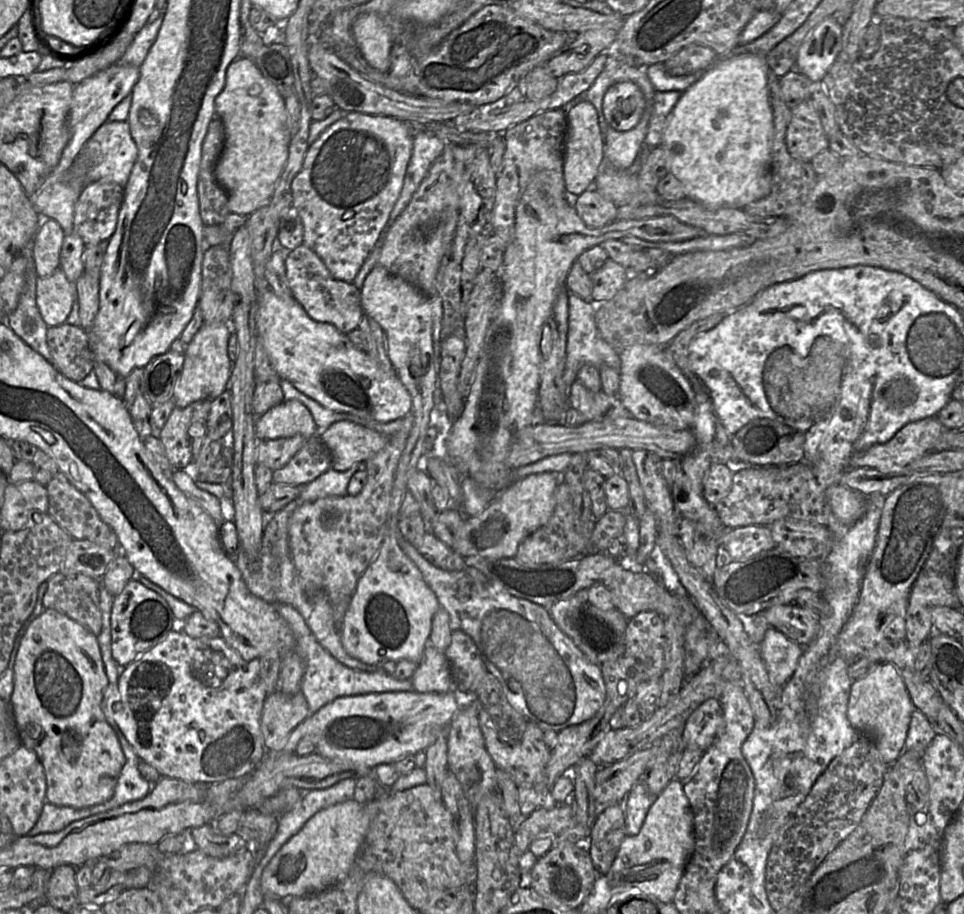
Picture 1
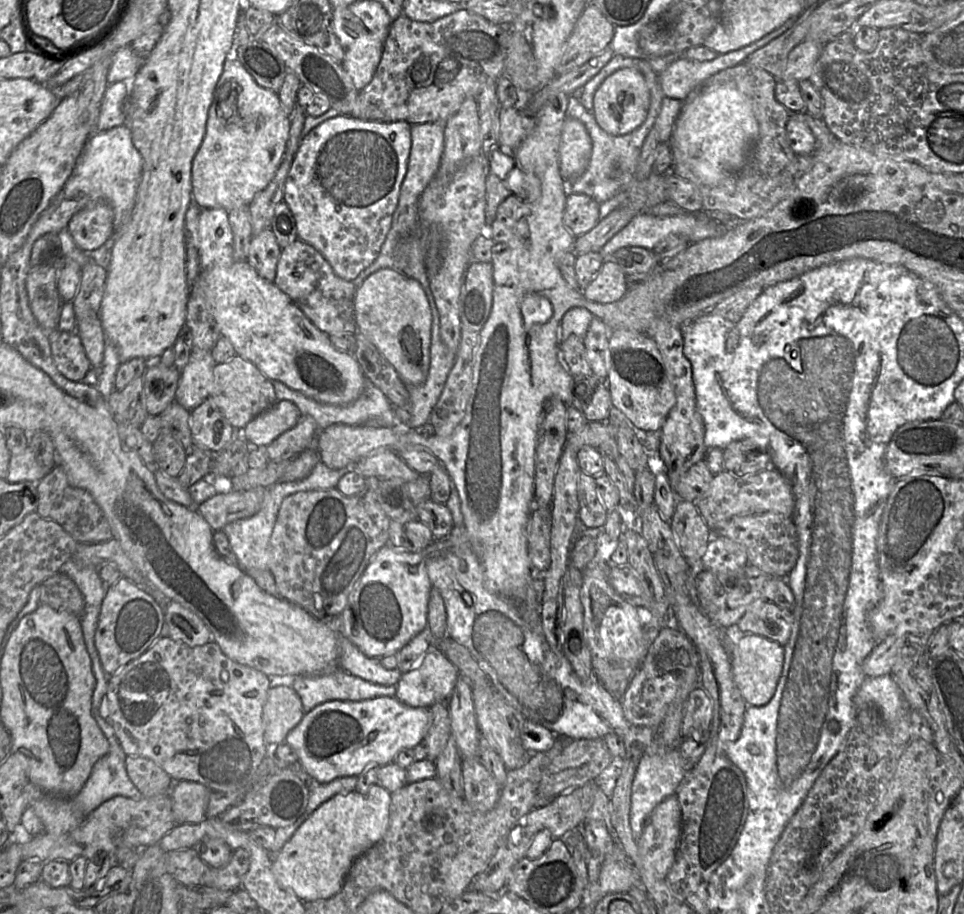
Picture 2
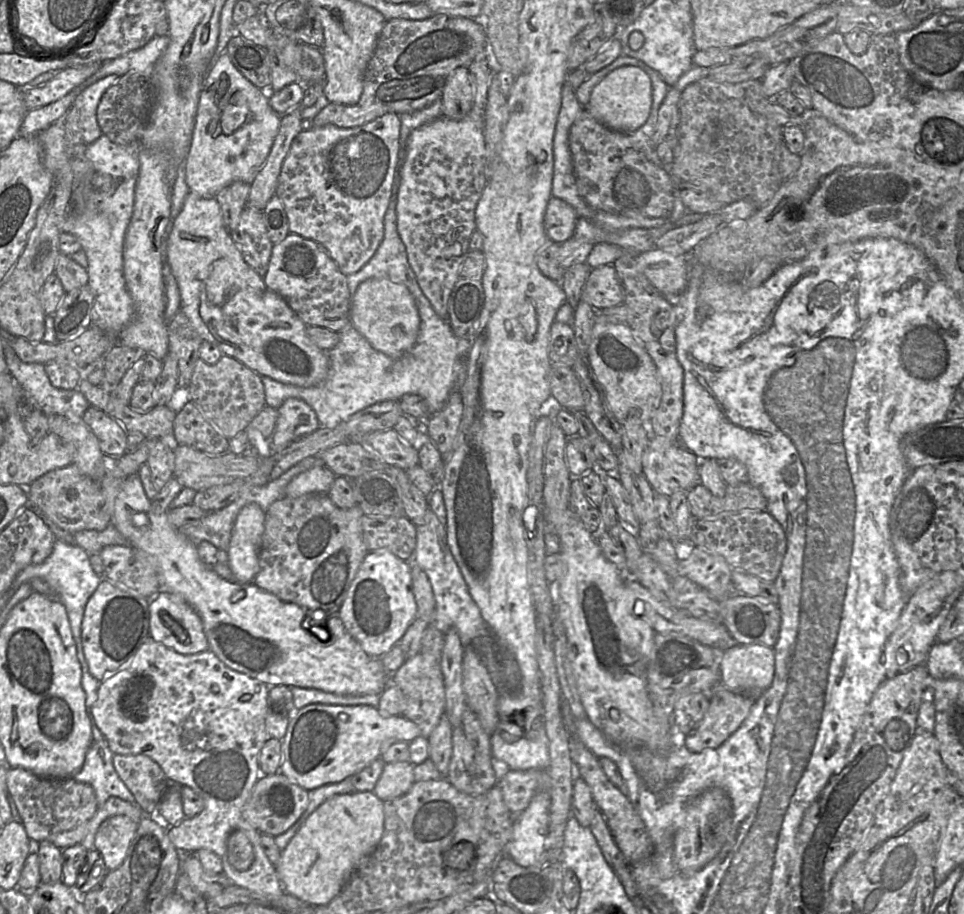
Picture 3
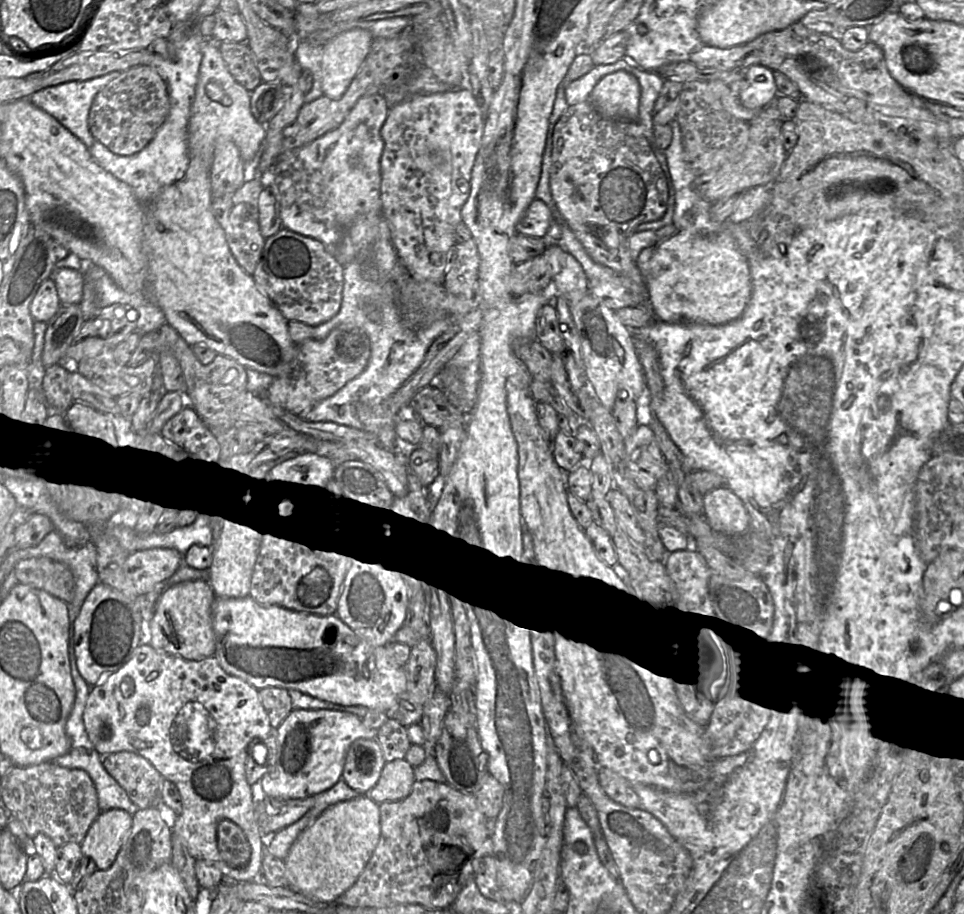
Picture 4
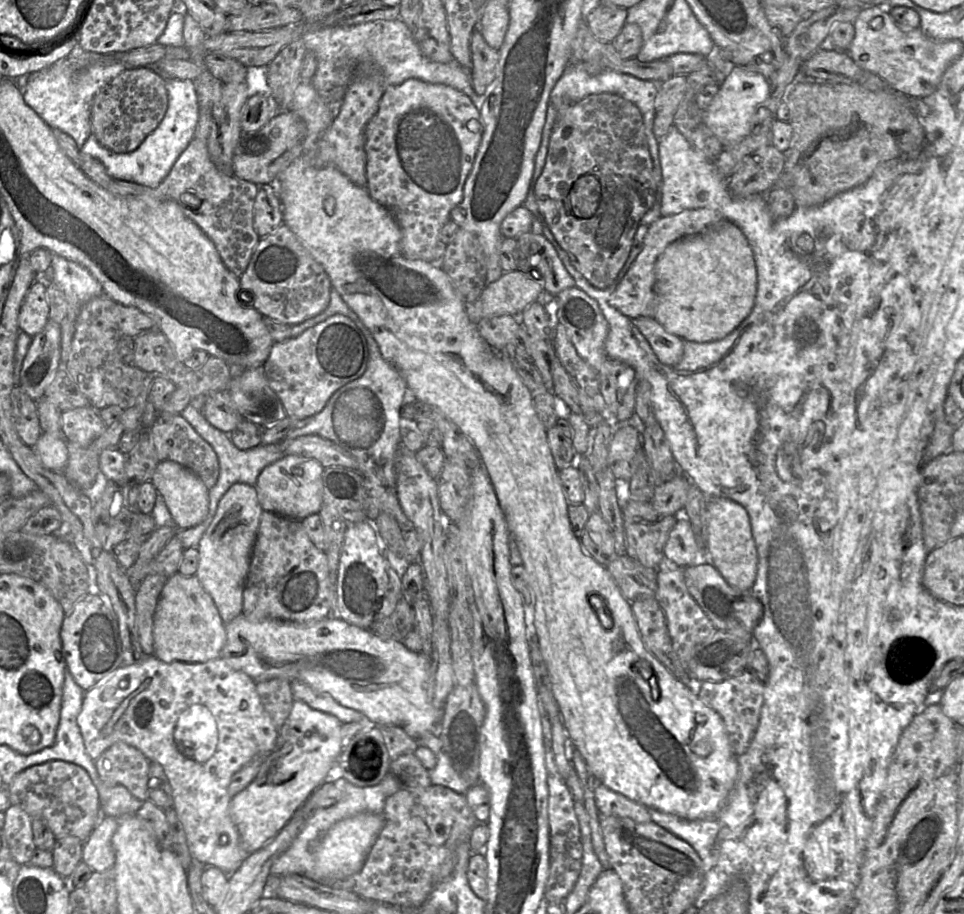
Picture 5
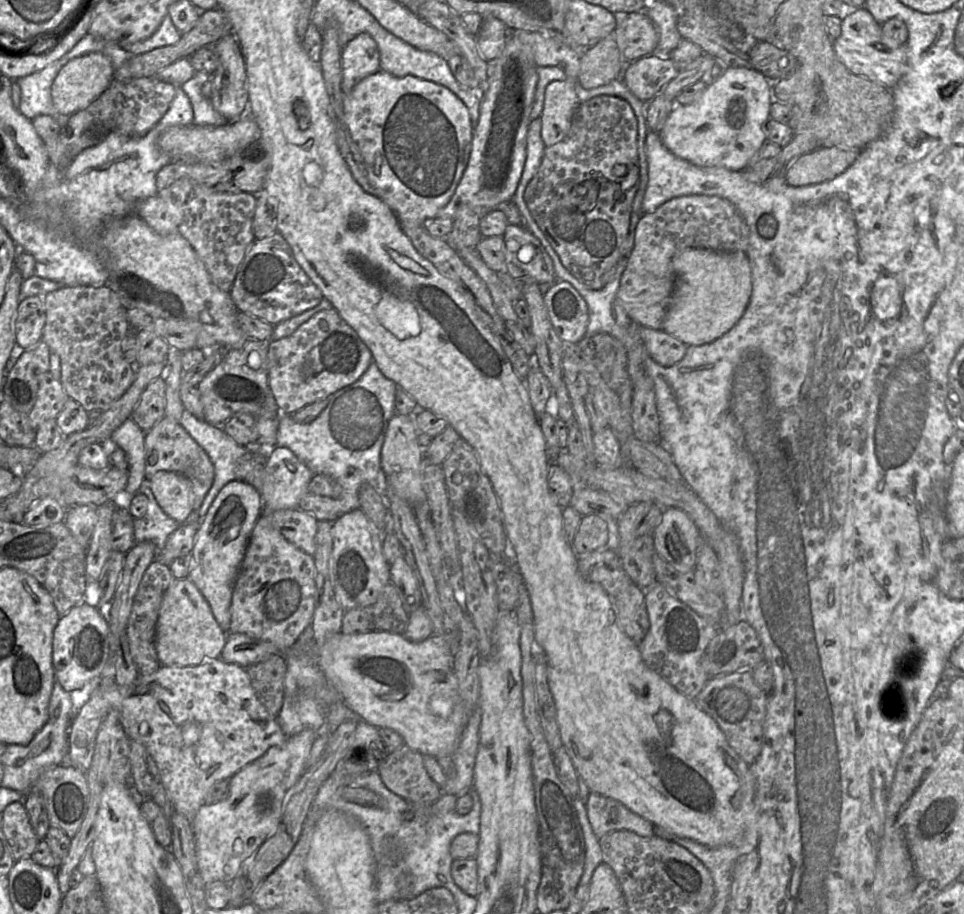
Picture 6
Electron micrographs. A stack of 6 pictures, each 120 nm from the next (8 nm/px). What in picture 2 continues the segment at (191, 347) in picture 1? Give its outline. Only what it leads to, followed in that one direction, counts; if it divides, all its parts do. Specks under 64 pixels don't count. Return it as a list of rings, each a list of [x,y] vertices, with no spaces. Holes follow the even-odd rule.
[[[192,350],[181,371],[175,403],[188,411],[202,404],[212,390],[215,364],[210,350]]]

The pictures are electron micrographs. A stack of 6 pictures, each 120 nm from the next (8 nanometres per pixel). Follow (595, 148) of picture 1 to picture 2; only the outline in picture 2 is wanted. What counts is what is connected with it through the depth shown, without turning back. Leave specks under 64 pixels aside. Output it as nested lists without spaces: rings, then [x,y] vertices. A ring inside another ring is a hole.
[[[566,118],[559,141],[559,171],[565,181],[573,181],[587,169],[592,155],[592,141],[584,124]]]

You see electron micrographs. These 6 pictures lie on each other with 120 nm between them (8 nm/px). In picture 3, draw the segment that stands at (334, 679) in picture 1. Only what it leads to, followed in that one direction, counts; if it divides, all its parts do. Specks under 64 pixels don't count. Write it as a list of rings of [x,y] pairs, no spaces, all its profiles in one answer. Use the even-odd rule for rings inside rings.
[[[290,687],[294,711],[311,704],[369,705],[377,707],[380,694],[338,695],[313,688]]]

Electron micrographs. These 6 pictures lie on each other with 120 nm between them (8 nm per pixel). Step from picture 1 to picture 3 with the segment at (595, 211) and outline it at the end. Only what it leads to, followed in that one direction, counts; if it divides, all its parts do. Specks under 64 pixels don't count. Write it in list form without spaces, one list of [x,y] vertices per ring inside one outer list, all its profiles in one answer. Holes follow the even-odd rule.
[[[551,197],[544,216],[544,229],[549,240],[557,244],[570,240],[575,234],[578,218],[570,204]]]

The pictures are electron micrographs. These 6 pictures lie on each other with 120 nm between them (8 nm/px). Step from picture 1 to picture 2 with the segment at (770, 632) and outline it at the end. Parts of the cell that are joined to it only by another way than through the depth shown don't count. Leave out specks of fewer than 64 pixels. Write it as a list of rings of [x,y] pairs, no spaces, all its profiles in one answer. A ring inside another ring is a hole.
[[[746,634],[737,640],[730,654],[734,682],[748,706],[761,706],[773,697],[784,663],[783,645],[760,635]]]

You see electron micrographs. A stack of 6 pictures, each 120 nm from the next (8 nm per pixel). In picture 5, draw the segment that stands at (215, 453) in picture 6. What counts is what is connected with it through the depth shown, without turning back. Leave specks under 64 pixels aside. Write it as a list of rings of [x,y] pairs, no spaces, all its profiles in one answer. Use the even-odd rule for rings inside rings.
[[[189,404],[180,415],[184,417],[199,433],[199,435],[213,447],[218,457],[219,476],[215,485],[209,490],[209,510],[207,518],[213,518],[220,499],[233,484],[244,483],[255,486],[261,471],[266,466],[279,460],[285,455],[280,451],[278,444],[267,445],[260,443],[248,450],[241,450],[237,448],[227,433],[211,425],[200,411]]]

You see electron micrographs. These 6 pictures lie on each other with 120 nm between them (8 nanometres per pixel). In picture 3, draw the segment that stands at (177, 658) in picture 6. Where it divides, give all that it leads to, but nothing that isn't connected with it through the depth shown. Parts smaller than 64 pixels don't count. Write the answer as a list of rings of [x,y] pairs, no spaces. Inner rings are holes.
[[[160,590],[150,599],[150,637],[181,654],[196,654],[209,650],[199,614],[180,595]]]

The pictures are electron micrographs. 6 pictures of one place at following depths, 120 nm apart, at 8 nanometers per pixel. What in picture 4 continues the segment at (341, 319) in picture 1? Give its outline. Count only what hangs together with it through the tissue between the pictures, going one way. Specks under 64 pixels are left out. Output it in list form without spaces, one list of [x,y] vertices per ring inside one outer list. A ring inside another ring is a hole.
[[[284,227],[281,228],[275,235],[265,239],[260,260],[254,273],[252,274],[252,277],[257,288],[270,300],[270,302],[280,311],[282,316],[288,320],[288,322],[300,322],[311,327],[315,327],[319,324],[329,321],[338,313],[340,309],[343,291],[343,266],[337,262],[334,255],[332,255],[328,249],[318,240],[292,232],[285,229]]]

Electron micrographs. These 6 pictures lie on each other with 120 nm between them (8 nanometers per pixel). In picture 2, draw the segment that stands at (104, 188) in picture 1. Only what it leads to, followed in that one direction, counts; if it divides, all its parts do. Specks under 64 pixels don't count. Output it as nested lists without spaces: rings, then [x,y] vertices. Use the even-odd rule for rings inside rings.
[[[99,200],[75,213],[67,229],[81,251],[96,250],[113,235],[114,212],[111,205]]]

